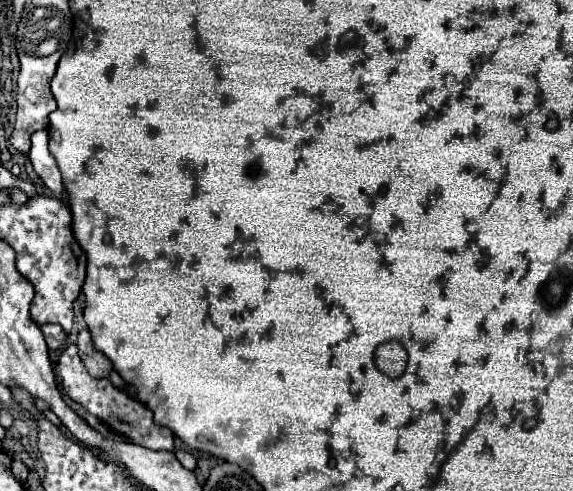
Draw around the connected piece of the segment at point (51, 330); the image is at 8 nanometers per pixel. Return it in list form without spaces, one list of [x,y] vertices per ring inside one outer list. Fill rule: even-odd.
[[[41,325],[41,331],[45,335],[49,349],[57,351],[57,349],[65,349],[69,345],[69,337],[59,325]]]

